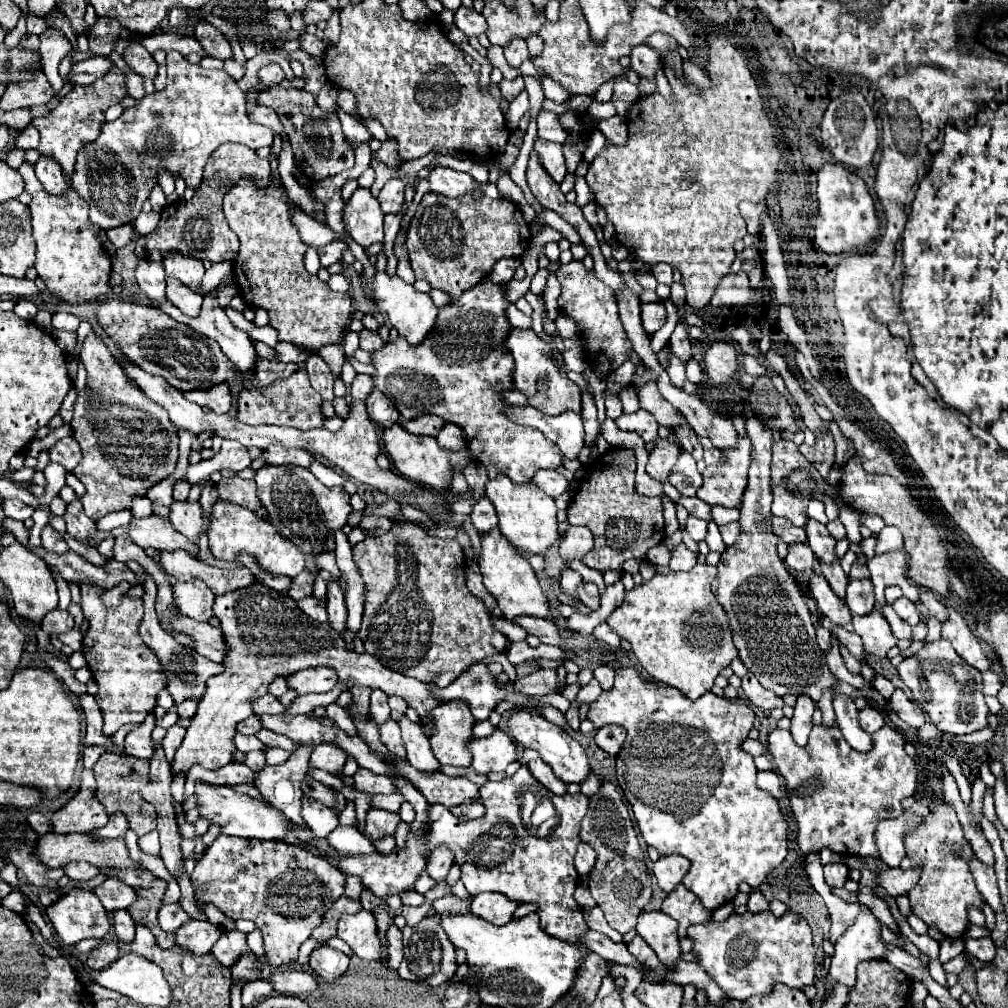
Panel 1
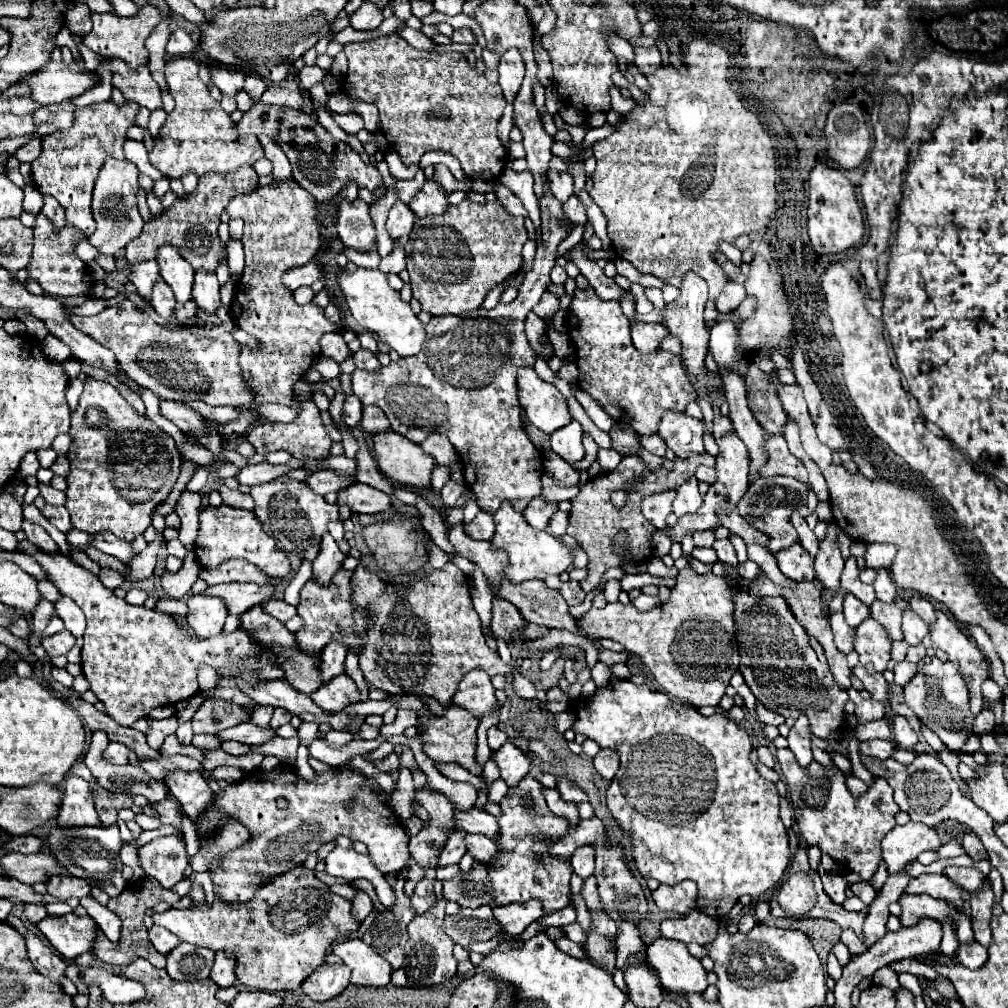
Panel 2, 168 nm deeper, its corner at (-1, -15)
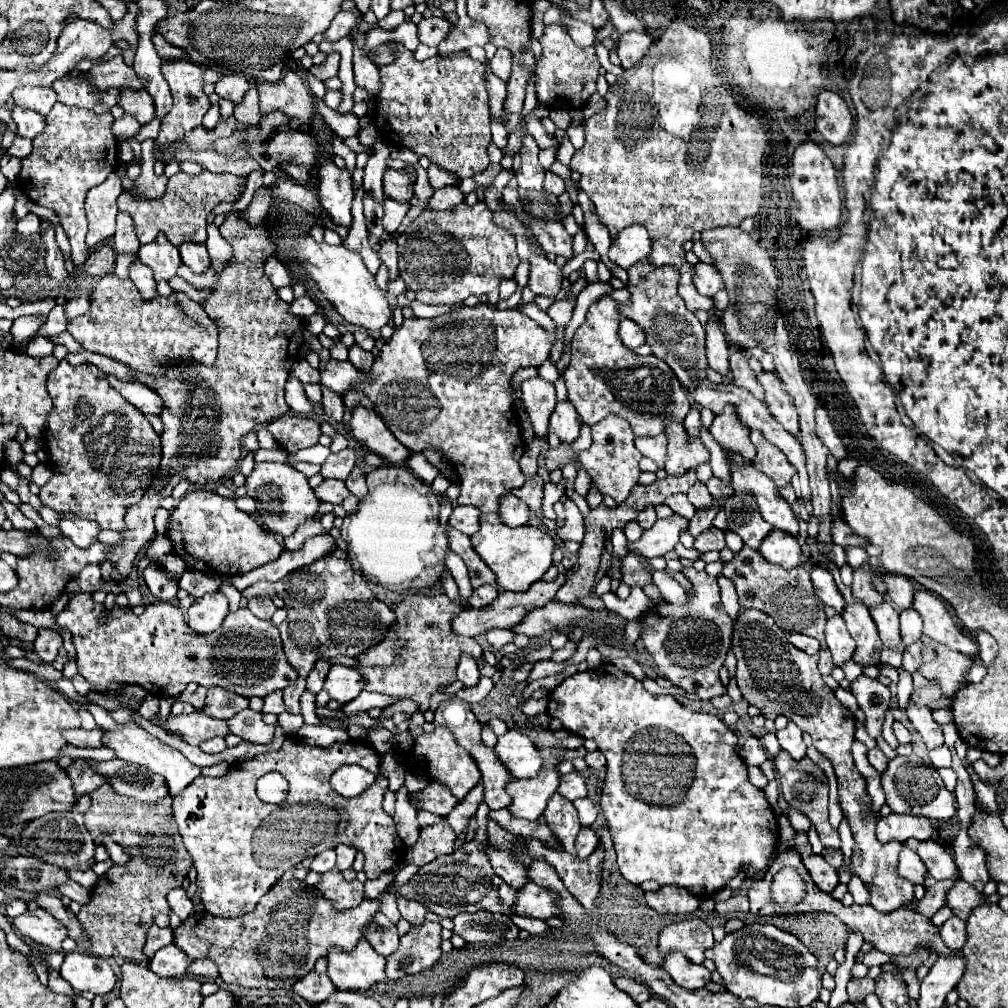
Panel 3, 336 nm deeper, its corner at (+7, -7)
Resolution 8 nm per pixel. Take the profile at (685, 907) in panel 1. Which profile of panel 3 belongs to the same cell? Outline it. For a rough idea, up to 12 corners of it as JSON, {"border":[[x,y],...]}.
{"border":[[700,920],[676,922],[660,934],[660,954],[682,952],[702,964],[714,946]]}

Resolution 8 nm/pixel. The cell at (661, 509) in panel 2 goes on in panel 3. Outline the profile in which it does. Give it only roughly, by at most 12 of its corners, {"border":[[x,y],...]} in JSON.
{"border":[[652,506],[638,514],[638,524],[648,530],[656,522]]}

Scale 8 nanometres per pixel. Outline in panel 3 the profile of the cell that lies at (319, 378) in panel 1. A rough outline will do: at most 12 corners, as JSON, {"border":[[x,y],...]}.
{"border":[[304,384],[304,394],[312,404],[322,400],[320,384]]}

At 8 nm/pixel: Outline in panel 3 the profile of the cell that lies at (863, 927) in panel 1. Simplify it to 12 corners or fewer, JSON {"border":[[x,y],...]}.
{"border":[[908,846],[900,852],[900,876],[922,884],[926,866]]}

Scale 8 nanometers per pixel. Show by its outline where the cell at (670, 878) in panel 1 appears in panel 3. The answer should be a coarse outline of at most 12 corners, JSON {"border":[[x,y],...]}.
{"border":[[684,888],[646,892],[660,914],[690,914],[700,900]]}

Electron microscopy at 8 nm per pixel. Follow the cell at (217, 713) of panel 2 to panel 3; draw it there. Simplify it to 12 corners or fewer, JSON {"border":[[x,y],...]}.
{"border":[[210,688],[204,714],[228,720],[244,708],[246,698]]}

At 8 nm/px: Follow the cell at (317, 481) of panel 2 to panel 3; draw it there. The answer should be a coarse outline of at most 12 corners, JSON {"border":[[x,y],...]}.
{"border":[[352,448],[330,454],[322,464],[324,478],[346,480],[356,464]]}

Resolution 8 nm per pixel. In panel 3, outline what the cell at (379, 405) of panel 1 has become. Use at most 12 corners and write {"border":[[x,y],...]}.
{"border":[[348,390],[342,394],[344,406],[372,408],[364,392]]}

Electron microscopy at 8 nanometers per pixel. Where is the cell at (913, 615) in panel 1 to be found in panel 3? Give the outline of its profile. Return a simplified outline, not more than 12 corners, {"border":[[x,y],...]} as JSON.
{"border":[[914,608],[900,612],[900,634],[906,646],[924,636]]}

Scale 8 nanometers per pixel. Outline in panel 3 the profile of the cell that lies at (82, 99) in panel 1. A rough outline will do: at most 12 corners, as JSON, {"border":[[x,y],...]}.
{"border":[[56,102],[18,188],[54,210],[80,274],[86,192],[118,168],[110,112]]}

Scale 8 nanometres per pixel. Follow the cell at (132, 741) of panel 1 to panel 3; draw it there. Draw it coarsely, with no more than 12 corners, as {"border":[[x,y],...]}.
{"border":[[64,730],[64,740],[80,748],[98,748],[102,730]]}

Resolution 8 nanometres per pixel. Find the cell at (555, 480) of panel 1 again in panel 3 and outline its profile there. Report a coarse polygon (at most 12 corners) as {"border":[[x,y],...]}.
{"border":[[514,494],[500,500],[498,516],[506,526],[528,524],[532,510]]}

